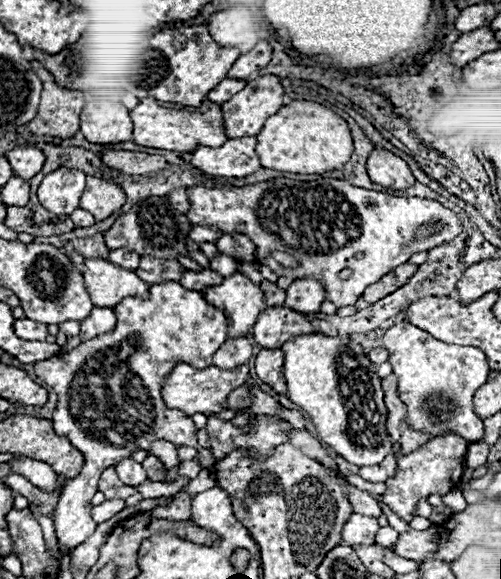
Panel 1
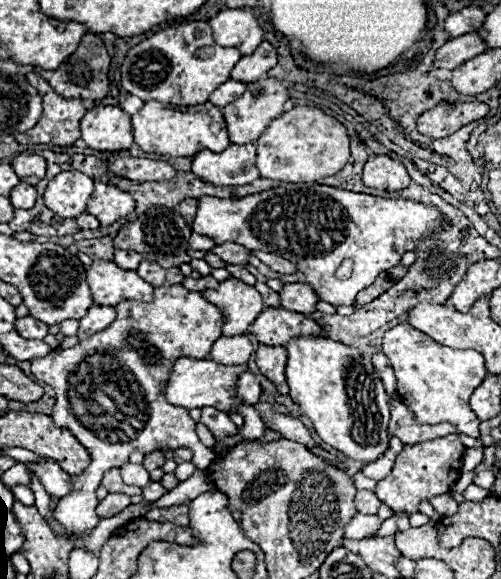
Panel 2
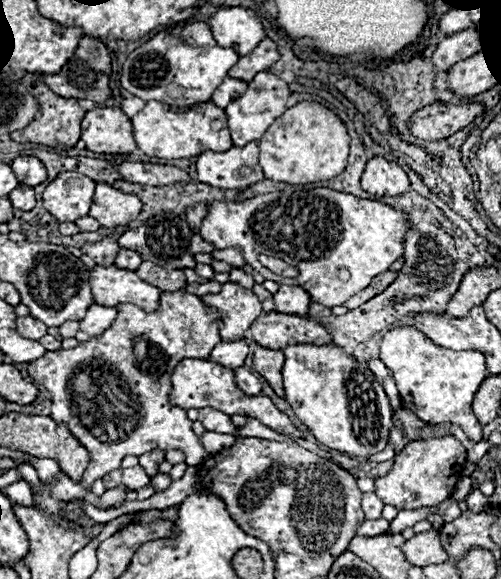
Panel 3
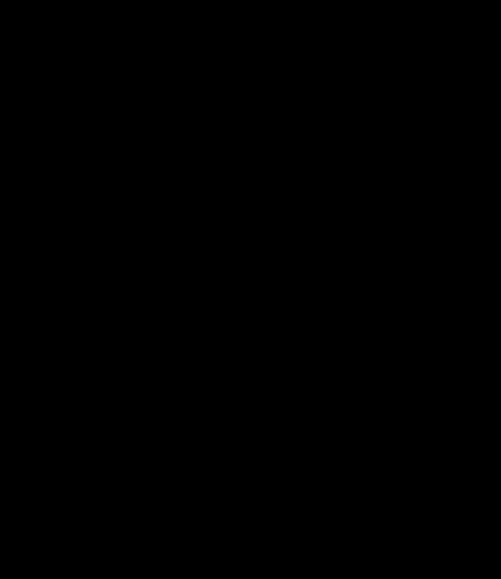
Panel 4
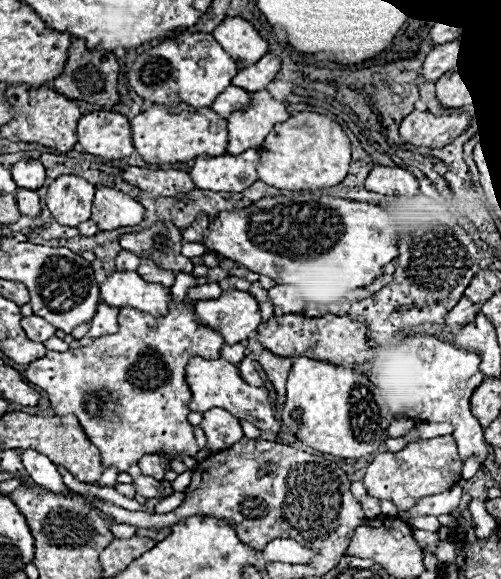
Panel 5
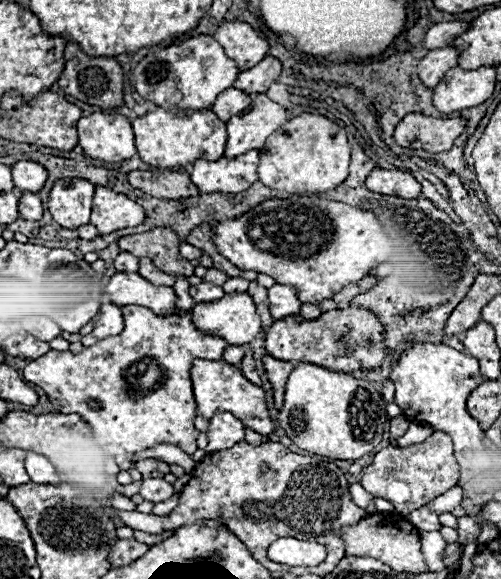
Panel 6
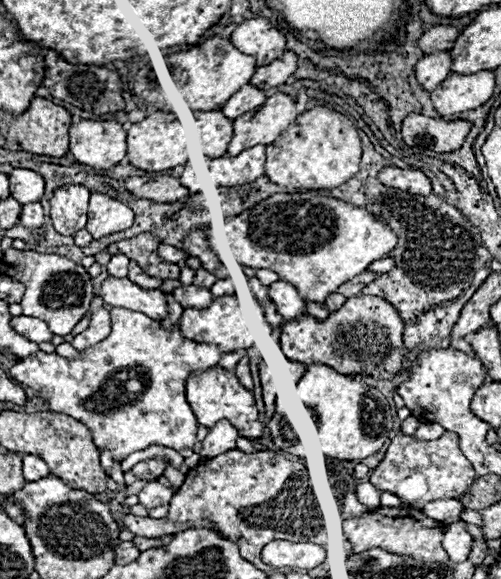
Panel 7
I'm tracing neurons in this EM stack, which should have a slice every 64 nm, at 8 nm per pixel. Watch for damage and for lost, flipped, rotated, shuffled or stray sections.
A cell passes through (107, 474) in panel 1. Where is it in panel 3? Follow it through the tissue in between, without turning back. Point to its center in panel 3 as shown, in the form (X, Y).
(114, 479)

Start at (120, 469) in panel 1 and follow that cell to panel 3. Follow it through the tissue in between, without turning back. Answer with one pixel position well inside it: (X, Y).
(135, 478)

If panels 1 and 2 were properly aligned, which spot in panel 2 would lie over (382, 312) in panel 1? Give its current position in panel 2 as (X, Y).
(380, 313)

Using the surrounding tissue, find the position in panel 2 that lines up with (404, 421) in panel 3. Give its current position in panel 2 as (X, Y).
(403, 420)

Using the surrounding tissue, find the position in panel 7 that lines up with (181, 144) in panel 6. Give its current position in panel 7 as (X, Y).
(174, 145)

